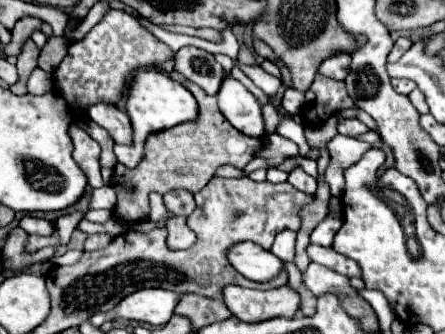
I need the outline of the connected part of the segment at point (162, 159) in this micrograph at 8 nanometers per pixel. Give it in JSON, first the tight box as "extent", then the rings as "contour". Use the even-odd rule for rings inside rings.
{"extent":[113,79,263,221],"contour":[[[187,79],[183,81],[183,85],[197,99],[197,119],[165,129],[161,133],[153,133],[151,139],[147,139],[145,155],[135,169],[128,169],[121,163],[117,163],[114,168],[113,185],[117,187],[117,207],[123,219],[145,221],[149,213],[151,191],[163,195],[173,189],[187,189],[195,193],[207,185],[207,181],[215,175],[217,167],[233,165],[237,169],[243,169],[255,157],[255,151],[263,145],[263,139],[251,139],[231,127],[231,123],[221,115],[215,97],[209,97],[205,91],[201,91],[201,87]],[[121,187],[131,187],[133,193],[125,193]]]}

